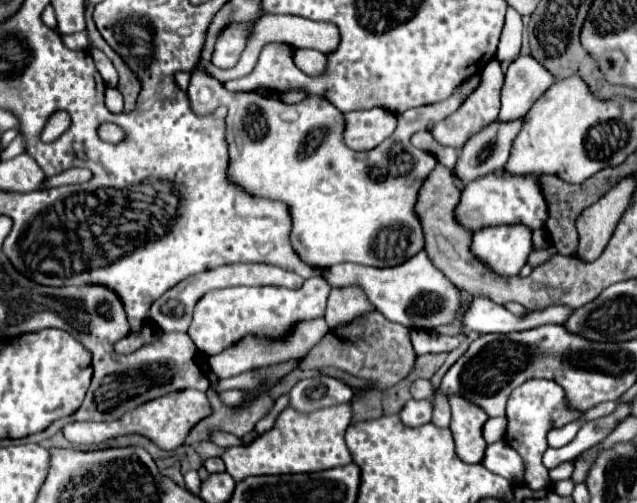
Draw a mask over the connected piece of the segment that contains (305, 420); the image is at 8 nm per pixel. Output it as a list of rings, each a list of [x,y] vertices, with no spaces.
[[[339,404],[333,408],[323,408],[311,414],[295,412],[285,408],[271,430],[257,436],[251,446],[229,448],[221,458],[227,472],[239,482],[247,476],[261,474],[297,474],[297,472],[319,472],[327,468],[337,468],[353,462],[345,442],[345,430],[353,420],[351,404]]]

